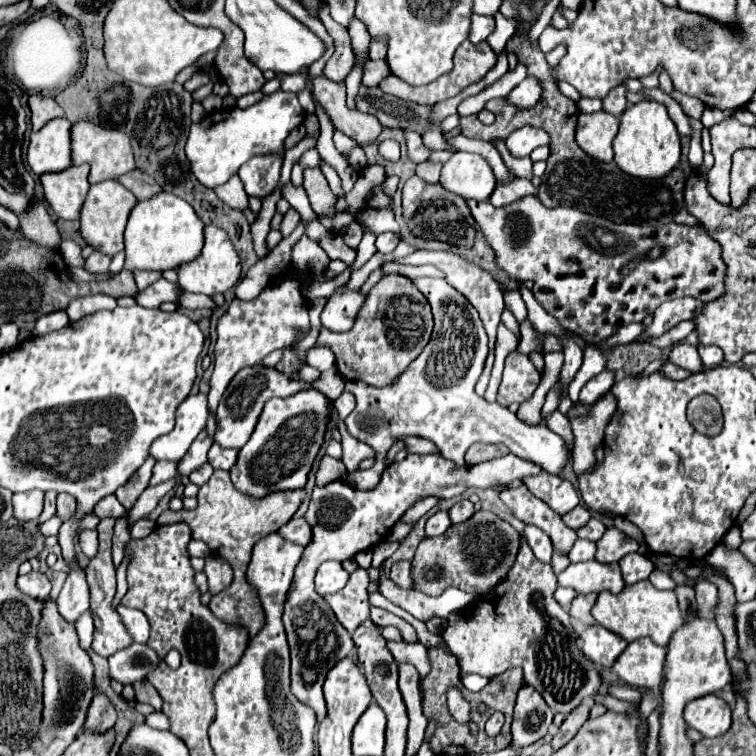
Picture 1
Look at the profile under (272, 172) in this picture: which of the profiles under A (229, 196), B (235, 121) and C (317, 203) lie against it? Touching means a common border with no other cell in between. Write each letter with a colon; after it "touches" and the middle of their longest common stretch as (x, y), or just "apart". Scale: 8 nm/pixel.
A: touches (243, 184)
B: touches (258, 154)
C: apart

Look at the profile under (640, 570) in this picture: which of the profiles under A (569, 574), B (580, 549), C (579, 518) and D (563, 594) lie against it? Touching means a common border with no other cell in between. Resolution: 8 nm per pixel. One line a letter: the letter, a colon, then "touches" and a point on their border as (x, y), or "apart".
A: touches (621, 573)
B: apart
C: apart
D: apart

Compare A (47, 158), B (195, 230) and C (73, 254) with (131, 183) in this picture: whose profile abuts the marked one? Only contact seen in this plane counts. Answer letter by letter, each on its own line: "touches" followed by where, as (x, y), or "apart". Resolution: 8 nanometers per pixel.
A: apart
B: touches (150, 196)
C: apart

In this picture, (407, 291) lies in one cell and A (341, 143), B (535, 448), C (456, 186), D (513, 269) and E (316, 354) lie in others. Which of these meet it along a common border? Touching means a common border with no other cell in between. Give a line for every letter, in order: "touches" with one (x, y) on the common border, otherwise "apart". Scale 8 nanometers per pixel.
A: apart
B: touches (417, 355)
C: apart
D: apart
E: touches (331, 350)

